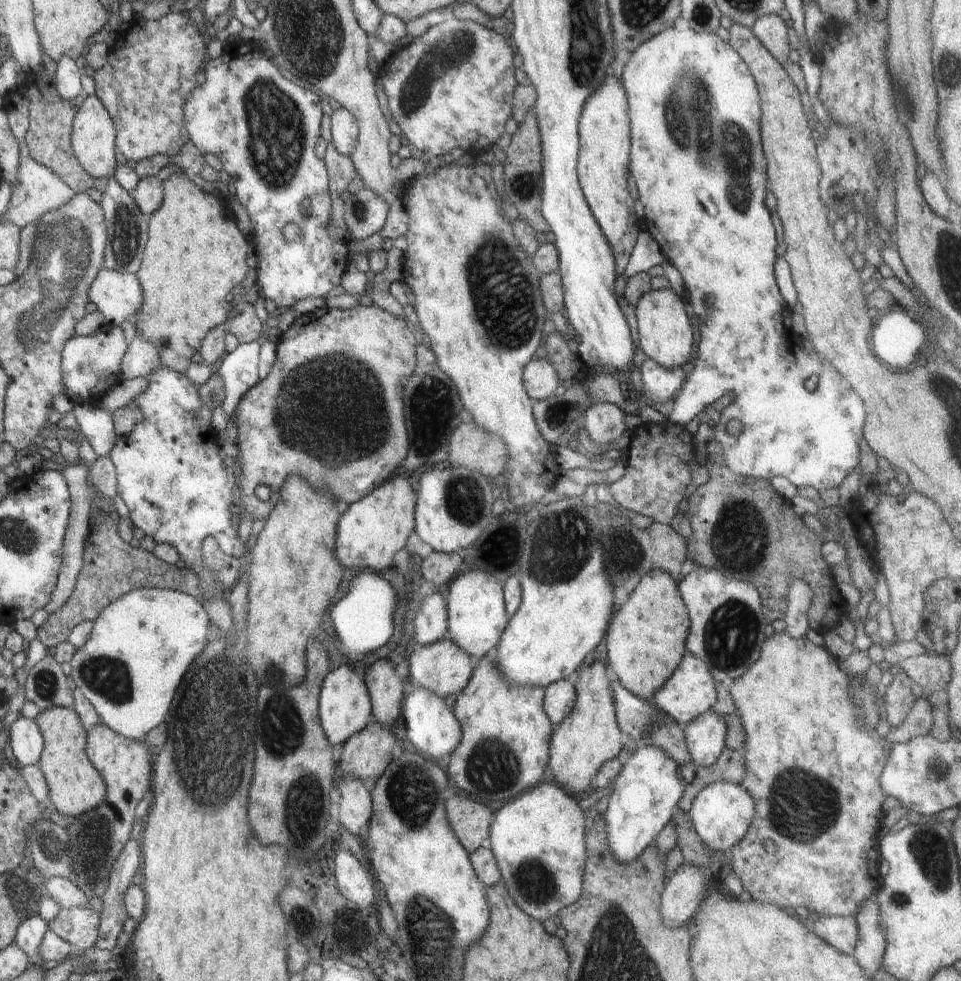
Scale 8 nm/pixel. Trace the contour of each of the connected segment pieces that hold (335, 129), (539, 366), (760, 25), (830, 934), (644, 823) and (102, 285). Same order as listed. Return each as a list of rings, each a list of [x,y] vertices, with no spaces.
[[[344,107],[332,112],[332,142],[336,150],[344,156],[352,156],[352,151],[357,145],[359,126],[354,115]]]
[[[534,357],[523,370],[524,388],[532,401],[541,401],[554,395],[560,380],[554,366],[544,358]]]
[[[764,14],[752,26],[756,38],[768,49],[776,60],[783,65],[790,54],[787,23],[775,14]]]
[[[821,916],[812,924],[812,931],[838,952],[850,956],[855,954],[858,935],[855,917]]]
[[[639,744],[633,753],[624,755],[622,770],[615,778],[614,790],[602,819],[606,822],[608,846],[620,864],[630,864],[652,845],[660,831],[676,817],[678,801],[684,794],[684,778],[679,764],[660,746]]]
[[[100,269],[91,288],[91,300],[96,304],[108,326],[119,326],[145,305],[143,286],[132,273]]]

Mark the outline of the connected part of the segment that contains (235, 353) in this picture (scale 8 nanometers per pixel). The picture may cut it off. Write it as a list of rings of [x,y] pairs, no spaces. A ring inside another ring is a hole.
[[[257,342],[239,343],[232,352],[225,353],[221,368],[218,368],[217,372],[224,380],[224,402],[221,406],[228,418],[235,414],[242,396],[260,382],[257,373],[259,347]]]

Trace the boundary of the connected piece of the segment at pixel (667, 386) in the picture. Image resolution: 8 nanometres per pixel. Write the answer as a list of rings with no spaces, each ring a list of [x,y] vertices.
[[[652,358],[644,360],[640,366],[640,378],[642,378],[642,390],[640,400],[662,404],[673,398],[686,384],[688,374],[684,371],[683,365],[678,368],[664,368]]]

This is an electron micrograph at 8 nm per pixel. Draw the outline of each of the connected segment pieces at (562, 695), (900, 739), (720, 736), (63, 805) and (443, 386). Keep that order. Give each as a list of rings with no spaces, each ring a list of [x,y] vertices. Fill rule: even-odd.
[[[568,679],[544,687],[544,712],[554,726],[559,725],[572,712],[576,702],[576,687]]]
[[[923,697],[916,701],[912,706],[912,710],[908,712],[906,720],[898,726],[898,728],[891,728],[887,739],[890,744],[908,742],[912,738],[918,736],[926,736],[932,730],[934,724],[932,716],[933,705],[929,697]]]
[[[709,709],[683,725],[691,761],[697,766],[712,766],[726,748],[728,726],[724,717]]]
[[[54,706],[38,714],[35,721],[43,734],[44,750],[38,762],[49,788],[49,805],[70,818],[91,813],[107,800],[108,786],[103,775],[86,758],[86,732],[74,708]]]
[[[417,345],[416,368],[406,381],[404,394],[406,394],[404,396],[404,422],[406,422],[409,445],[408,456],[402,468],[406,472],[412,472],[426,464],[445,462],[448,458],[448,442],[450,442],[452,431],[456,426],[460,426],[460,423],[466,421],[464,418],[466,411],[454,382],[440,370],[430,346]]]

